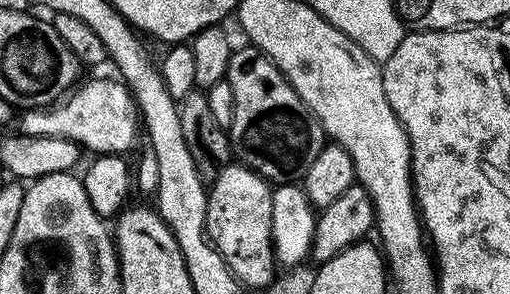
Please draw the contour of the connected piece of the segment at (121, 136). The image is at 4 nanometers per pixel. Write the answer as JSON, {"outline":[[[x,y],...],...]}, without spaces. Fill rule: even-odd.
{"outline":[[[114,80],[87,81],[46,109],[26,110],[19,121],[18,132],[29,137],[60,137],[76,141],[84,150],[92,149],[92,154],[95,155],[126,154],[126,149],[131,149],[135,145],[137,106],[131,90],[122,80]]]}

